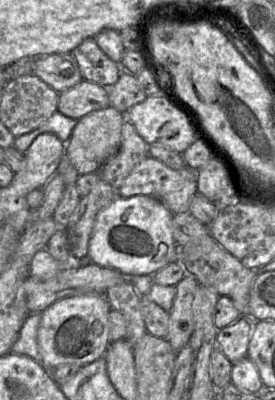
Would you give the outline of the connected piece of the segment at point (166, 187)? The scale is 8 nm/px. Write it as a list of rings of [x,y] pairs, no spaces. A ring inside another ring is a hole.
[[[146,157],[137,164],[117,191],[117,195],[123,198],[135,195],[153,197],[165,205],[174,215],[189,212],[191,201],[196,193],[196,170],[189,167],[173,170],[152,157]]]

